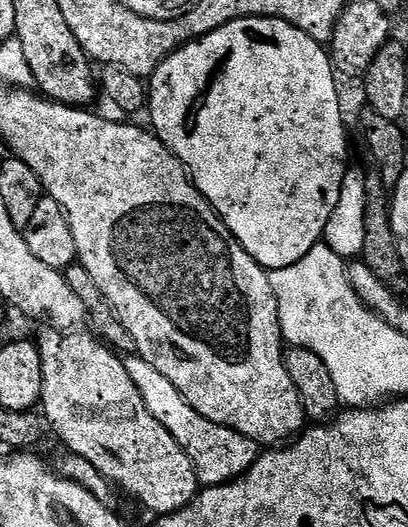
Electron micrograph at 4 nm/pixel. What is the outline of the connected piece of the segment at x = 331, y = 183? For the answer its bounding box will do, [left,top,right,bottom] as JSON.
[147,16,351,270]

